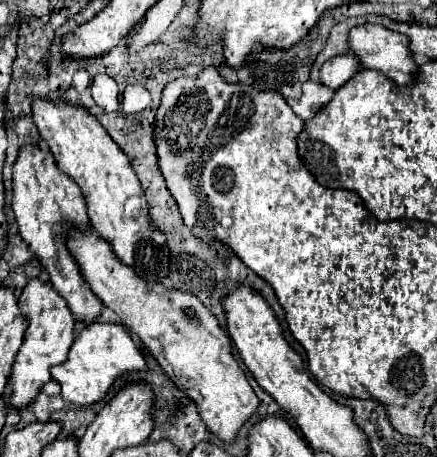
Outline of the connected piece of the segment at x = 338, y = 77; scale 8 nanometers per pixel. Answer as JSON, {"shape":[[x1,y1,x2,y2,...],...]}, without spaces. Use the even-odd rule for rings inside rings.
{"shape":[[341,54,341,56,333,56,331,60,327,60,321,70,319,70,319,80,323,86,335,90,341,84,345,84,355,72,359,70,357,58,353,58,353,54]]}

